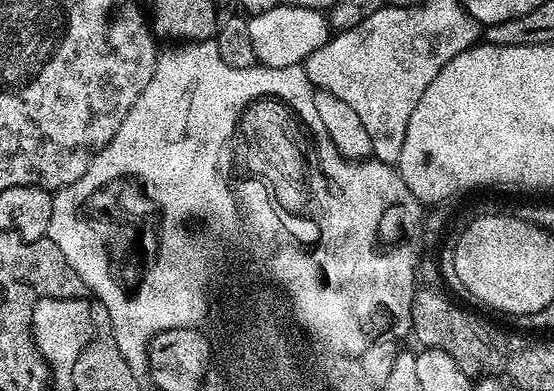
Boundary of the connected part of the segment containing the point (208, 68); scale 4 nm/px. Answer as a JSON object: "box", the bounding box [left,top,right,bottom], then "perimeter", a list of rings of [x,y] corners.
{"box":[46,41,329,373],"perimeter":[[[196,41],[191,45],[177,47],[180,48],[172,51],[163,50],[159,54],[158,64],[152,73],[152,81],[148,81],[148,85],[144,85],[144,93],[140,93],[136,105],[132,105],[132,109],[128,109],[128,117],[124,117],[124,125],[120,125],[116,137],[112,137],[109,145],[94,158],[88,173],[84,173],[84,177],[80,177],[80,181],[67,187],[59,187],[53,192],[52,221],[46,230],[47,236],[54,242],[56,249],[60,249],[64,253],[64,257],[68,257],[68,265],[72,265],[72,269],[76,269],[76,273],[80,273],[84,285],[88,285],[88,289],[92,289],[92,293],[104,305],[104,309],[108,309],[116,345],[120,349],[120,353],[124,353],[124,361],[128,361],[128,365],[136,373],[143,369],[143,344],[148,338],[153,337],[153,331],[159,331],[164,327],[174,327],[174,323],[189,323],[191,327],[195,327],[207,318],[207,314],[202,311],[202,259],[198,259],[198,243],[206,243],[206,235],[194,235],[194,231],[190,231],[190,227],[194,227],[194,219],[198,219],[198,215],[202,215],[202,219],[206,219],[206,215],[222,215],[223,191],[216,173],[217,163],[220,161],[220,145],[222,145],[222,140],[227,132],[230,131],[234,115],[238,114],[238,109],[243,103],[246,103],[247,99],[254,98],[254,95],[261,94],[262,91],[271,91],[274,94],[286,96],[286,99],[290,100],[290,103],[294,103],[306,116],[306,119],[310,120],[310,125],[318,132],[321,142],[329,144],[324,121],[320,121],[320,116],[316,113],[314,104],[316,88],[306,76],[305,66],[263,67],[255,65],[252,69],[232,69],[232,65],[226,64],[224,57],[220,57],[217,42]]]}

